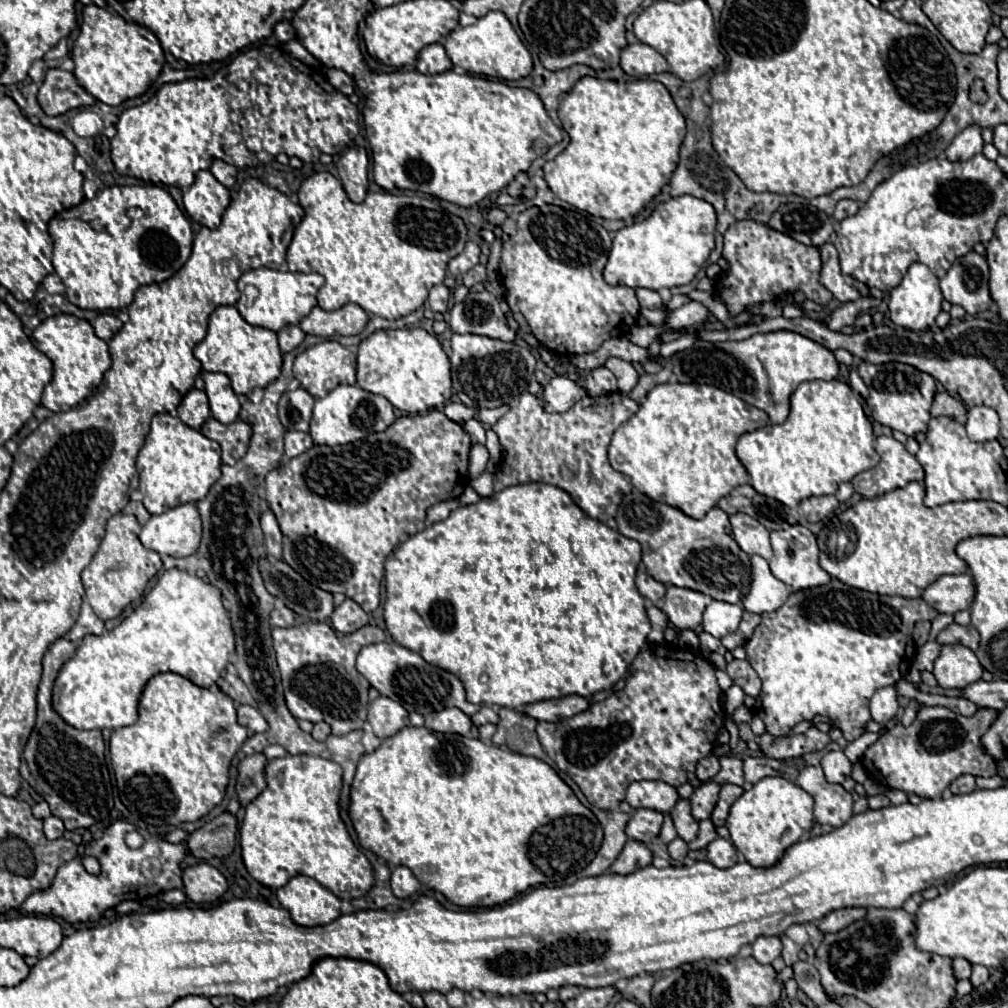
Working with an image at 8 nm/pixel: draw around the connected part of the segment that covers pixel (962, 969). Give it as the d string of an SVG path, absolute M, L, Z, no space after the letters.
M952 959L952 971L954 971L954 977L960 981L960 979L968 979L970 977L970 963L966 959Z

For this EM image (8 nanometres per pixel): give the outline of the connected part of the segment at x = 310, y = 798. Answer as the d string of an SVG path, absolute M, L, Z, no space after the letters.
M286 755L272 759L266 765L268 787L246 807L246 817L240 827L242 859L248 873L262 885L278 889L284 885L284 871L294 875L306 875L316 879L320 885L330 889L338 899L360 899L374 885L374 871L366 855L354 845L348 835L346 823L340 817L340 789L342 789L342 767L338 763L316 757L316 755Z

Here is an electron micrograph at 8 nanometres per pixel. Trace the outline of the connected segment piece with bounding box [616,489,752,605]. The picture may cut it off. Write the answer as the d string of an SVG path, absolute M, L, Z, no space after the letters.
M632 489L618 507L616 523L624 537L636 539L642 545L642 563L656 581L700 591L716 601L736 605L748 595L752 583L750 557L734 543L728 515L720 507L712 507L704 519L696 521L680 509L656 503L638 489Z

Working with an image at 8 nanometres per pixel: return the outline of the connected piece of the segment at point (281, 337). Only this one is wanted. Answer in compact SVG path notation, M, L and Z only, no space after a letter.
M284 327L282 331L278 331L278 343L282 353L290 353L294 351L300 343L304 341L304 331L300 327Z

